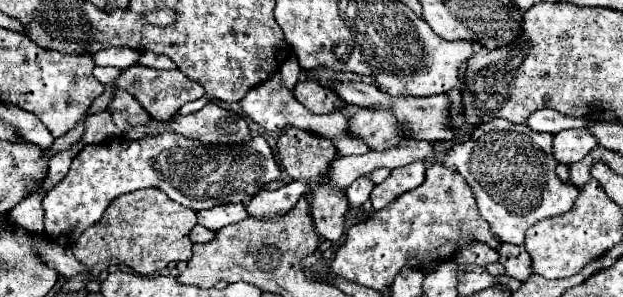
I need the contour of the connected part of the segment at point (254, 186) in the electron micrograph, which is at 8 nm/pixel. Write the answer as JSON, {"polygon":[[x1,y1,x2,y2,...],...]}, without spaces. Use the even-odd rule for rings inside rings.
{"polygon":[[169,130,141,140,111,138,101,144,85,146,73,158,67,178,46,192,43,200,45,235,53,242,72,246,89,226,101,220,105,208,115,198,149,186,163,190,171,200,195,210,199,224,207,230,219,230,249,216,243,204,229,202,245,202,281,178,283,170,277,166,263,136,253,136,233,146,205,144]]}

